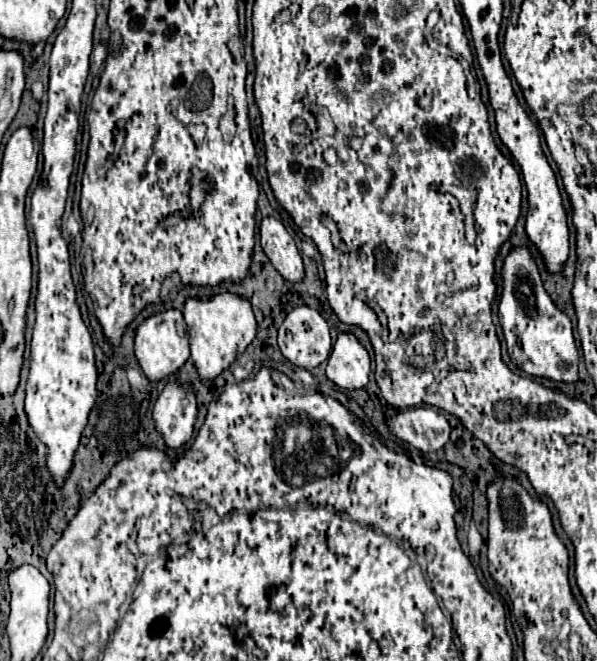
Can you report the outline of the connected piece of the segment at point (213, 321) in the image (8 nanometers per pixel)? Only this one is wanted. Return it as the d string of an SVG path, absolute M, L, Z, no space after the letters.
M232 292L214 294L208 300L186 298L184 318L188 324L190 352L192 362L200 372L202 380L214 380L224 368L228 368L254 340L256 336L256 318L248 298Z

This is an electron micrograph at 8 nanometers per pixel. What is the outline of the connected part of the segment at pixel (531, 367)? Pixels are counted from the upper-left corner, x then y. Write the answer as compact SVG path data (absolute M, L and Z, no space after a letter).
M512 246L504 258L498 318L510 358L526 374L544 376L554 382L574 382L578 378L578 350L572 334L572 322L546 294L528 246Z

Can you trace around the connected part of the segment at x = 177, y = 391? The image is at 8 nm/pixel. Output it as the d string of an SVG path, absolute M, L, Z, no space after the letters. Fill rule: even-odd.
M168 382L154 404L154 422L166 444L182 446L194 432L198 416L198 400L192 384Z

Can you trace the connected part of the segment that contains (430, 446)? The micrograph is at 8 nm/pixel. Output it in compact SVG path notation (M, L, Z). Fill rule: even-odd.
M428 406L398 412L396 416L386 418L386 424L400 440L422 452L436 452L450 438L446 416Z

